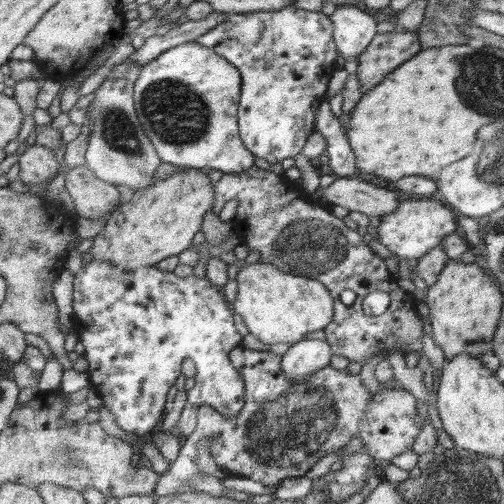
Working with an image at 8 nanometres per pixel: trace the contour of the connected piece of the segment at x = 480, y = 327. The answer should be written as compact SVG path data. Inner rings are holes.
M448 258L435 282L427 286L423 301L428 308L432 340L442 350L445 359L459 353L479 359L491 349L491 339L499 322L503 298L483 272L478 261L462 263Z

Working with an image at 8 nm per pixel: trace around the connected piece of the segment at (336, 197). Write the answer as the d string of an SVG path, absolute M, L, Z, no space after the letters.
M355 175L333 180L327 188L317 189L314 194L324 198L325 205L343 206L349 211L361 212L365 216L389 214L398 205L395 193L385 188L360 180Z

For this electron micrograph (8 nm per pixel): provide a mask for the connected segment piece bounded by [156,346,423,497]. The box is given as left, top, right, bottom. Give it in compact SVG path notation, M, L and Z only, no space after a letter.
M236 346L228 352L229 362L242 376L244 403L235 416L223 416L203 404L197 407L196 422L192 426L188 438L175 462L169 464L169 470L160 476L156 486L157 497L186 491L189 478L196 471L193 469L193 459L197 456L195 442L207 440L209 442L209 456L214 463L226 472L245 477L263 486L275 488L278 480L303 476L305 472L322 456L335 452L357 434L362 444L373 459L391 460L397 454L410 450L414 438L422 427L422 418L415 409L416 399L411 393L402 389L388 389L369 396L369 392L361 384L358 375L350 375L347 369L333 369L329 365L308 374L307 378L287 380L280 367L280 357L270 351L257 351Z

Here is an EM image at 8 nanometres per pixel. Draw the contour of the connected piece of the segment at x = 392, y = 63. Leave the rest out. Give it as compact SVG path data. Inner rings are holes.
M396 29L378 34L366 44L365 50L356 56L356 76L362 94L373 88L381 79L396 69L402 62L409 60L420 49L416 33Z

